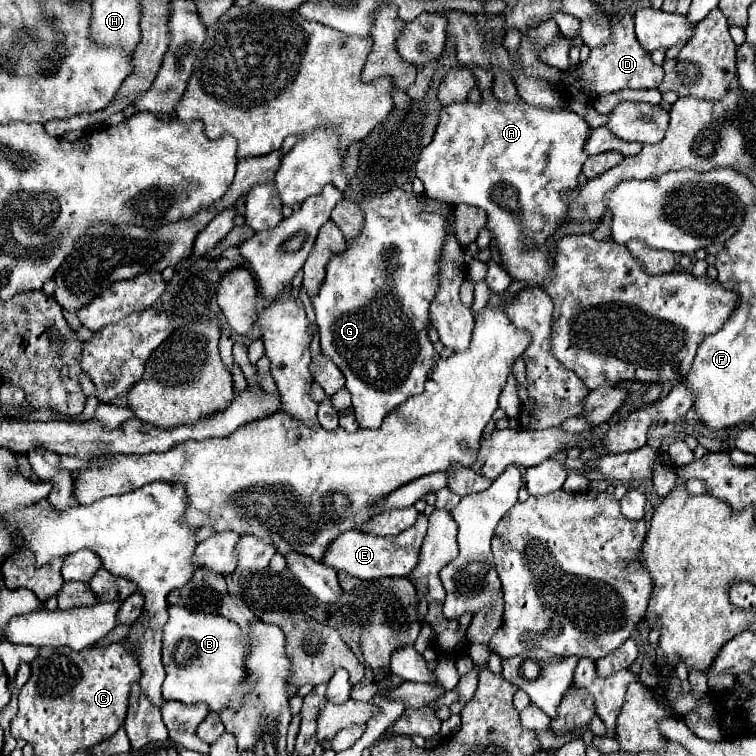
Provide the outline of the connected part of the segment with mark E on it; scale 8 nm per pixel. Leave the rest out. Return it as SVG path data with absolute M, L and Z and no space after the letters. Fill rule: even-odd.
M419 515L417 523L397 537L377 537L361 531L345 531L325 549L325 563L335 571L345 571L359 579L379 579L379 577L409 577L411 569L419 561L419 549L427 531L427 517Z

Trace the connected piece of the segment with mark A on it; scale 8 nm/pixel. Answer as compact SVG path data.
M497 99L453 103L441 109L433 141L419 155L417 177L423 181L429 199L451 207L467 203L485 209L487 227L493 231L505 271L513 279L523 281L525 287L541 287L553 269L547 239L555 233L567 213L567 203L563 201L561 191L573 191L579 185L577 177L587 159L583 149L587 137L587 121L569 109L541 109L525 101L501 103Z

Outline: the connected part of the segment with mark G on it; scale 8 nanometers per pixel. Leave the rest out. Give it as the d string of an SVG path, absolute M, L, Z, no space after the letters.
M395 187L395 189L389 189L385 191L381 197L379 195L365 195L365 197L359 197L357 199L357 205L361 207L361 211L365 213L365 221L363 221L363 227L357 235L357 239L351 239L347 241L347 249L337 253L335 257L331 257L331 261L327 263L327 271L325 271L325 279L317 291L317 295L311 297L311 305L313 305L313 311L315 311L315 319L317 319L317 325L319 325L319 335L321 335L321 349L327 357L331 357L335 361L335 365L345 373L345 387L349 389L351 393L351 399L353 399L353 411L356 416L357 423L363 427L363 429L377 429L381 427L381 421L384 417L399 403L403 403L403 399L409 399L413 395L419 395L423 391L423 383L425 379L429 377L431 369L433 369L433 359L435 359L435 349L433 349L433 341L429 339L429 303L433 301L435 297L435 291L439 287L439 257L441 257L441 251L443 251L443 243L445 243L445 237L449 235L451 231L451 211L441 207L437 211L429 211L427 209L427 197L425 195L417 195L417 193L405 193L403 189Z

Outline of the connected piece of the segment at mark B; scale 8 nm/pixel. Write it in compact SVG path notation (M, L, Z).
M169 605L167 613L169 621L161 627L161 657L167 673L163 697L183 703L205 701L211 711L239 705L241 693L235 687L245 679L245 657L249 653L249 641L241 635L239 627L221 615L193 613L185 605Z

